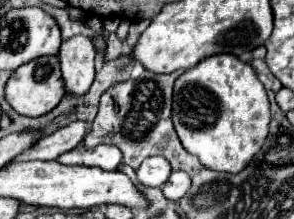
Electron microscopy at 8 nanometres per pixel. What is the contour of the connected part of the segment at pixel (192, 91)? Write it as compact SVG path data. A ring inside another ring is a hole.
M216 55L198 63L198 67L182 73L174 85L174 105L172 105L172 121L176 133L182 141L182 147L196 155L206 169L224 171L224 173L240 173L248 163L256 157L268 137L270 125L270 103L264 91L264 85L258 81L254 69L234 55Z

